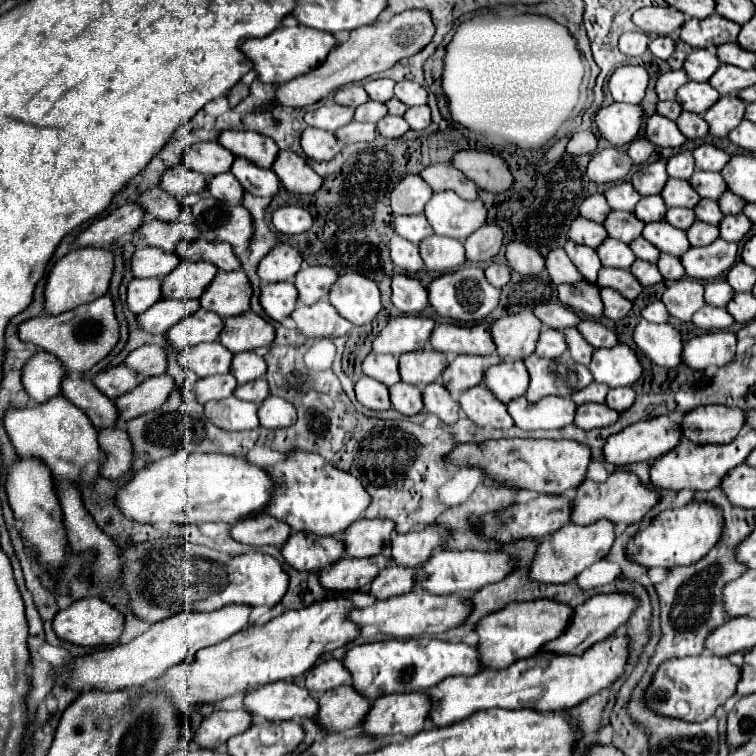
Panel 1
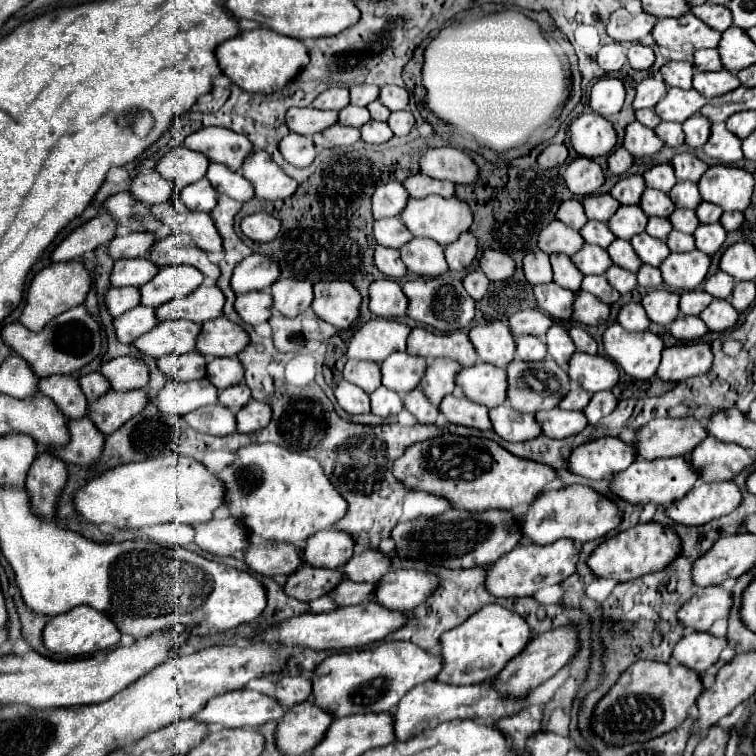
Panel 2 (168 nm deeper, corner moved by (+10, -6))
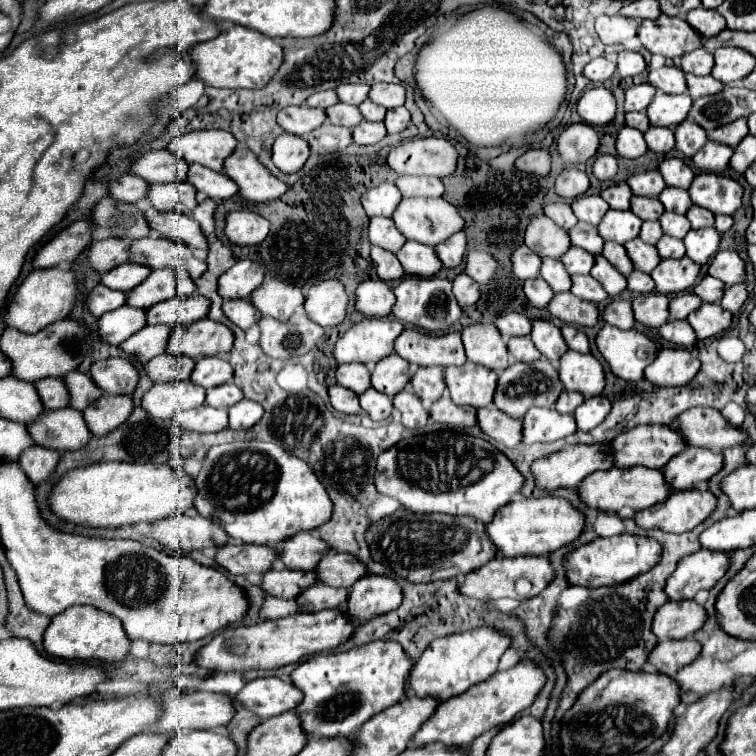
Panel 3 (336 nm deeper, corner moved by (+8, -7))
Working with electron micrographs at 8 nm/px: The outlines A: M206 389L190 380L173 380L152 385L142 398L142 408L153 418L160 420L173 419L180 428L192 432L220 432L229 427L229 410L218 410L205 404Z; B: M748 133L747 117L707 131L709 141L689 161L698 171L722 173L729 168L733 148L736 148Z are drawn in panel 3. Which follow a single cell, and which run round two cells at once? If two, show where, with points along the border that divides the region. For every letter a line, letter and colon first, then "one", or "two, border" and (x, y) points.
A: two, border (204, 404), (178, 411), (173, 418)
B: two, border (709, 141), (713, 140), (724, 143), (732, 149)

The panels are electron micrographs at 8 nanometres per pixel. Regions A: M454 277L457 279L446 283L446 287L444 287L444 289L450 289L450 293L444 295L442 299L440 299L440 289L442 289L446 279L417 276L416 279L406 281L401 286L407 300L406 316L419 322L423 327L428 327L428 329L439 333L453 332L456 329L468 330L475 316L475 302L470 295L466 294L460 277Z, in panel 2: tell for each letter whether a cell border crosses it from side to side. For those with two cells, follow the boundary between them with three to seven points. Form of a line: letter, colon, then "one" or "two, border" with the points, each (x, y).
A: one

